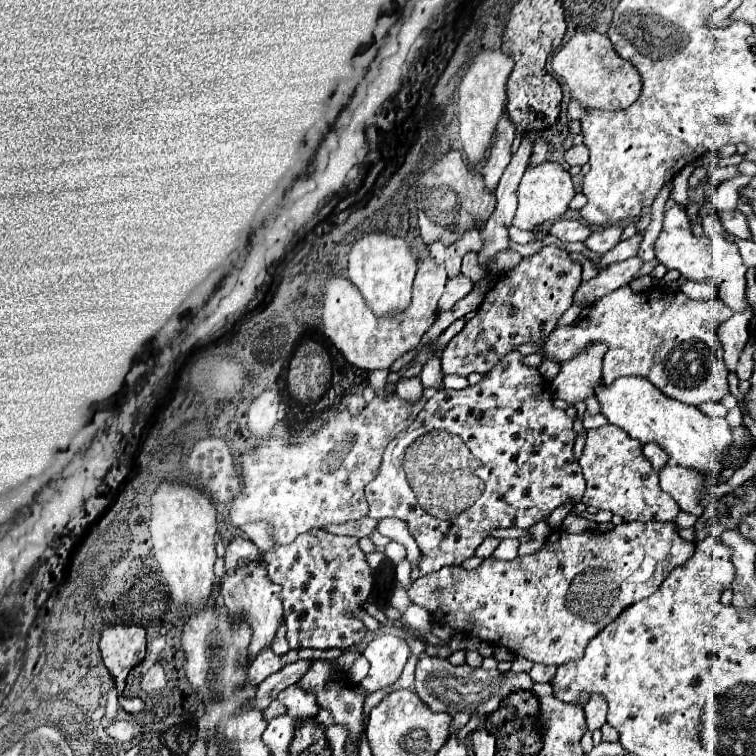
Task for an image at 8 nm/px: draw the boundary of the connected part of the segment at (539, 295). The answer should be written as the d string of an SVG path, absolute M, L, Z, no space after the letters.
M554 244L522 258L518 266L496 280L496 284L486 292L476 316L448 342L442 352L444 374L484 374L500 360L500 356L512 352L516 344L548 336L556 328L558 318L572 306L572 292L580 286L580 274L582 266L572 262L568 252Z

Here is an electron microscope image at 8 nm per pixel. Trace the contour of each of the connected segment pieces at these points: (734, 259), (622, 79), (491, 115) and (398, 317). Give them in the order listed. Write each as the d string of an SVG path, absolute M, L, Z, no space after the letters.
M670 208L664 212L664 226L654 242L654 252L656 260L664 264L670 270L678 270L684 278L690 280L716 280L720 296L724 304L728 304L734 312L742 312L748 308L746 302L746 266L742 264L742 258L738 254L738 246L734 242L726 242L724 238L720 240L720 246L714 246L708 238L700 236L696 238L690 230L690 220L684 212L684 208Z
M578 32L572 36L554 52L552 70L568 84L570 94L588 110L622 110L634 104L642 92L640 74L614 52L608 36L600 32Z
M480 50L458 84L460 140L472 164L476 164L484 156L484 152L490 148L494 128L506 108L506 80L512 68L514 68L514 60L502 50Z
M422 258L418 264L418 272L414 278L412 302L402 312L390 312L388 316L376 316L366 300L362 298L360 290L348 282L348 278L334 276L322 284L322 328L326 338L342 352L342 356L360 370L372 372L380 368L390 368L402 354L412 350L422 334L434 324L436 320L436 306L444 292L446 284L446 268L436 264L434 258Z

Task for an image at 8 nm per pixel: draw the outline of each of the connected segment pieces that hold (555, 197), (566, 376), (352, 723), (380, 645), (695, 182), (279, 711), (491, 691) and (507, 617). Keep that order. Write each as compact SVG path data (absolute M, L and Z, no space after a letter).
M542 162L536 168L526 168L518 186L518 210L512 224L520 230L532 230L540 224L554 222L568 210L568 202L574 198L574 186L570 174L558 162Z
M588 344L574 358L562 362L562 368L560 368L558 376L552 380L554 396L566 400L570 406L576 404L576 402L586 400L588 396L594 396L594 388L602 382L602 358L604 358L606 350L608 350L606 344Z
M312 660L312 672L308 672L308 676L304 676L304 680L300 680L298 684L302 688L306 688L308 692L312 692L318 698L322 708L332 710L332 716L334 716L336 724L342 724L342 726L350 728L350 736L348 736L348 742L346 742L346 754L350 754L358 746L356 740L358 740L358 734L362 732L362 726L364 726L364 722L362 722L362 706L364 706L366 698L360 692L360 688L348 686L344 682L344 676L334 672L330 662L326 662L326 660Z
M382 634L368 644L364 656L370 662L370 672L358 686L366 696L370 696L400 678L402 668L410 656L410 648L402 638L394 634Z
M700 166L700 168L696 168L696 170L692 172L690 180L688 180L688 188L698 188L698 186L704 182L704 178L708 176L708 168L710 168L710 166Z
M275 699L271 704L264 710L265 718L270 721L286 713L286 707L278 699Z
M422 656L422 662L416 666L416 680L414 680L414 692L422 698L422 702L432 708L432 712L478 712L478 714L490 714L498 708L498 702L502 702L504 696L508 696L514 690L532 690L532 680L530 676L524 674L514 674L514 672L500 672L498 668L494 670L484 670L484 668L470 668L468 664L452 666L446 658L438 656Z
M622 522L610 532L590 530L582 534L554 530L536 554L510 562L490 556L474 570L464 570L462 566L442 568L440 572L432 572L416 580L408 588L408 598L426 608L438 624L442 622L494 646L504 646L512 654L524 656L530 662L562 666L566 662L580 660L584 656L584 648L598 632L616 620L624 608L654 594L664 578L674 568L682 566L692 554L694 542L682 540L674 522Z

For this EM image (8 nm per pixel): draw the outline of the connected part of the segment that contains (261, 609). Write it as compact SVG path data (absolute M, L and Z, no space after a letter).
M234 538L226 546L226 570L222 576L222 594L224 594L224 606L232 616L238 616L240 612L246 614L246 622L254 630L252 642L250 642L250 658L254 658L262 648L268 648L272 644L272 638L276 634L278 624L282 622L282 600L278 596L280 586L274 584L268 578L266 566L262 564L262 552L258 546L246 538Z

